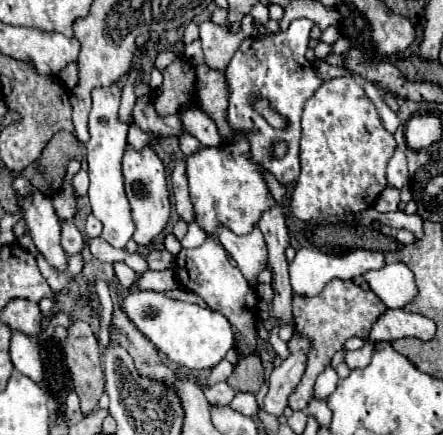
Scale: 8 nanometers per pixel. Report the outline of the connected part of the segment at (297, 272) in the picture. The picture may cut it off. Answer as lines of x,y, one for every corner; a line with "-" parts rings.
302,247
296,251
296,257
288,263
288,271
290,271
290,283
292,283
292,291
296,295
302,297
314,297
320,295
324,285
332,279
354,279
356,275
362,275
370,269
380,269
384,267
384,253
378,251
366,251
366,249
356,249
350,251
348,255
342,257
334,257
334,255
326,255
314,247

